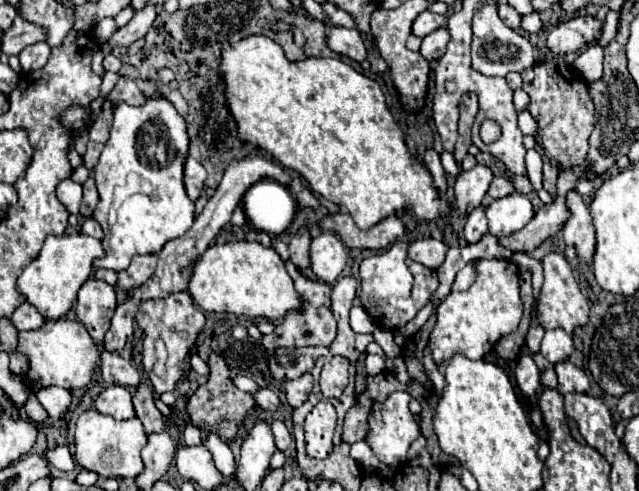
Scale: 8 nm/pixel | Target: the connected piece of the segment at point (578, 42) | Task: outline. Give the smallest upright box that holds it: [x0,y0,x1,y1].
[546,17,602,55]

